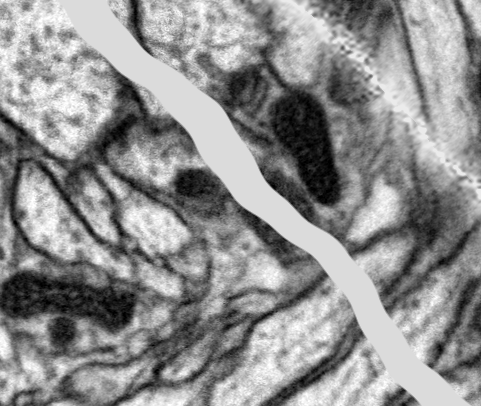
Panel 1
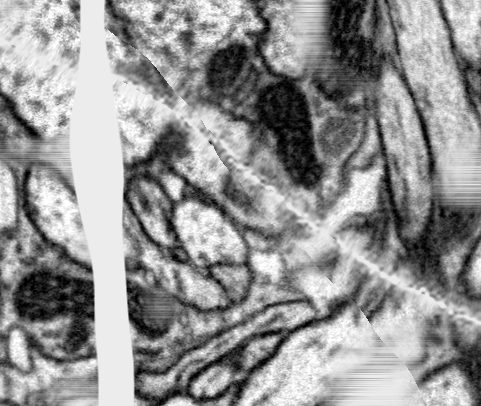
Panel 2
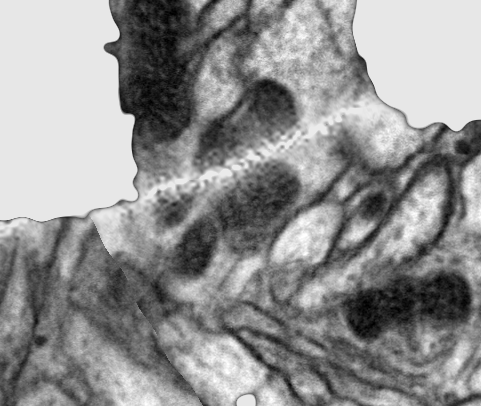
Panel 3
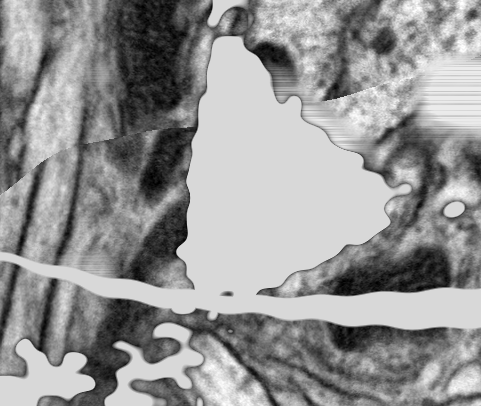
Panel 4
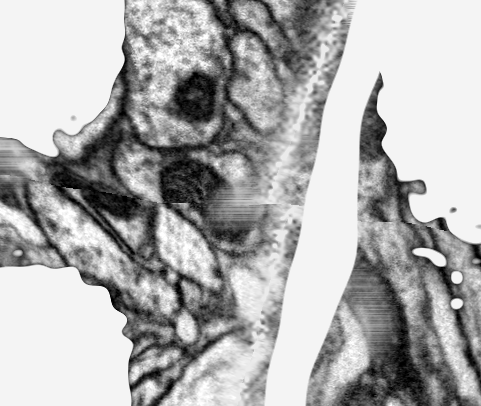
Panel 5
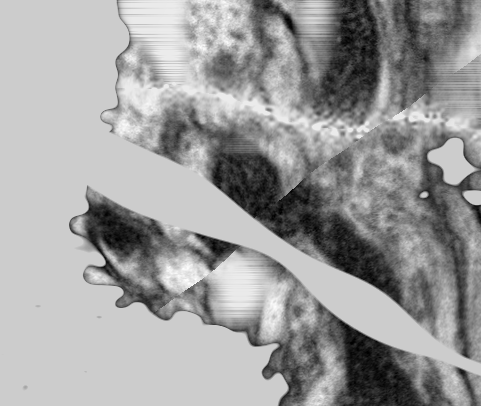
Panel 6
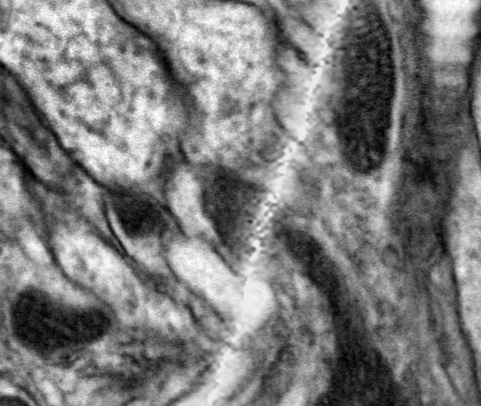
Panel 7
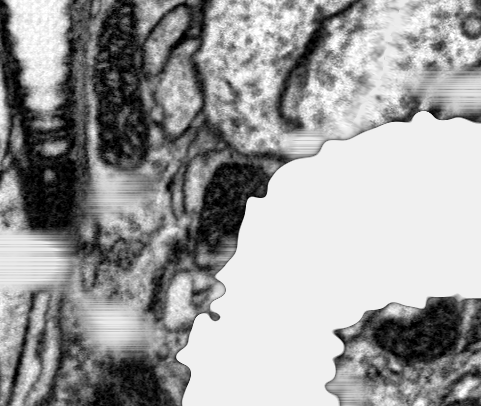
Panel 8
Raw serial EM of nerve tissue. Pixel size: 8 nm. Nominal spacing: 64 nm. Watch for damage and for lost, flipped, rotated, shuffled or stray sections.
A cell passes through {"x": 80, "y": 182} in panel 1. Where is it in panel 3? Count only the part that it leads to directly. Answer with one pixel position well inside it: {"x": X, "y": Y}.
{"x": 362, "y": 214}

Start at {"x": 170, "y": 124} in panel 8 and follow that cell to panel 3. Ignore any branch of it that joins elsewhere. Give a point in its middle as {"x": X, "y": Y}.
{"x": 217, "y": 87}

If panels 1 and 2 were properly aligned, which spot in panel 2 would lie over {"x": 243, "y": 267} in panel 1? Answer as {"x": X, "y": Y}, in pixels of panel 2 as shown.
{"x": 284, "y": 273}

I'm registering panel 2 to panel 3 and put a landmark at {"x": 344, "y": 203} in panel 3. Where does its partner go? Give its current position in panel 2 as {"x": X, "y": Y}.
{"x": 175, "y": 206}

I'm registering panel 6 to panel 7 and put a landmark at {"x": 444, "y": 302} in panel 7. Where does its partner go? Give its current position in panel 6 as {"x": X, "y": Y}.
{"x": 479, "y": 275}

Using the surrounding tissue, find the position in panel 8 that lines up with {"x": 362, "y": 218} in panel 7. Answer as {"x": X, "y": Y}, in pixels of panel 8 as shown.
{"x": 125, "y": 214}

